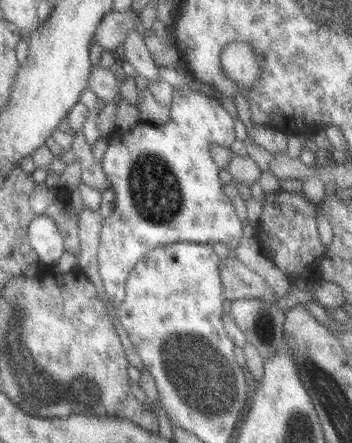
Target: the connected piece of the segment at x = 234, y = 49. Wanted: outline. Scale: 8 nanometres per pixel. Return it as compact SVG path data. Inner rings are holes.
M232 42L225 44L218 57L220 70L240 92L248 92L254 84L256 78L260 76L256 53L252 51L252 46L247 42Z

